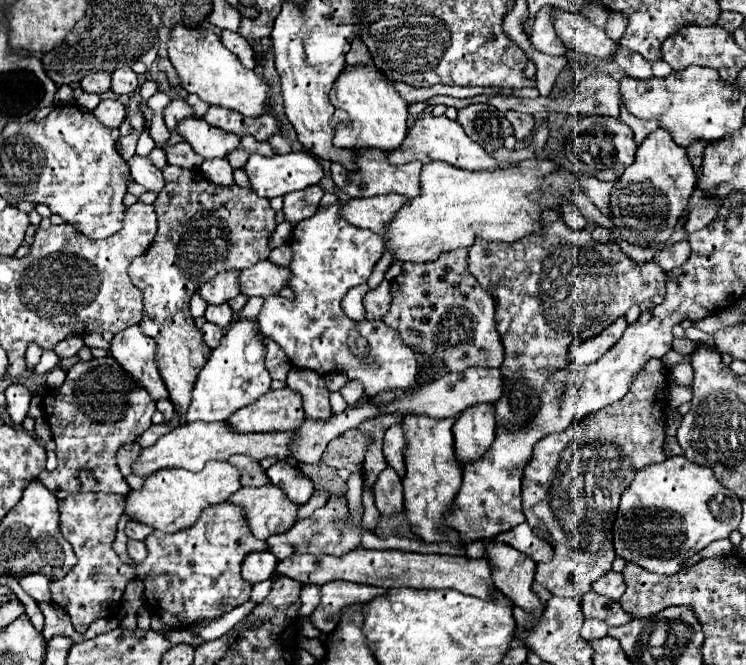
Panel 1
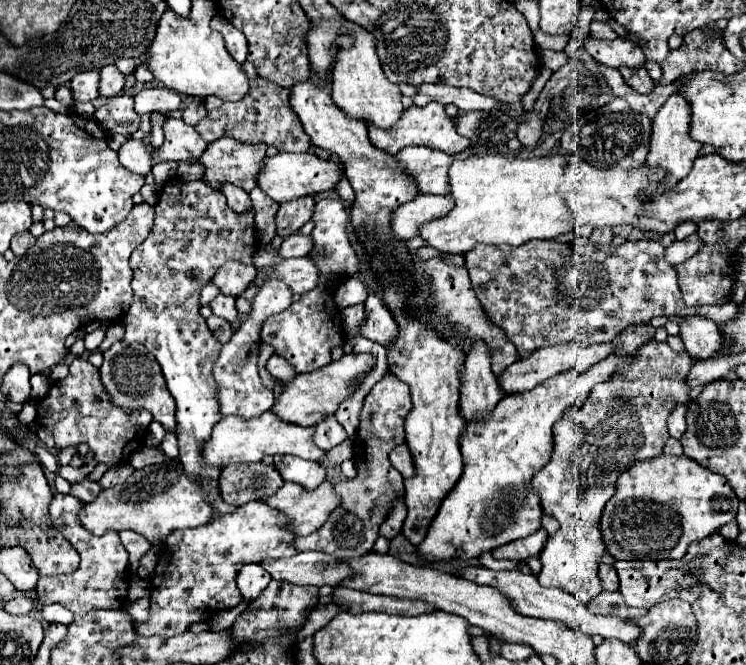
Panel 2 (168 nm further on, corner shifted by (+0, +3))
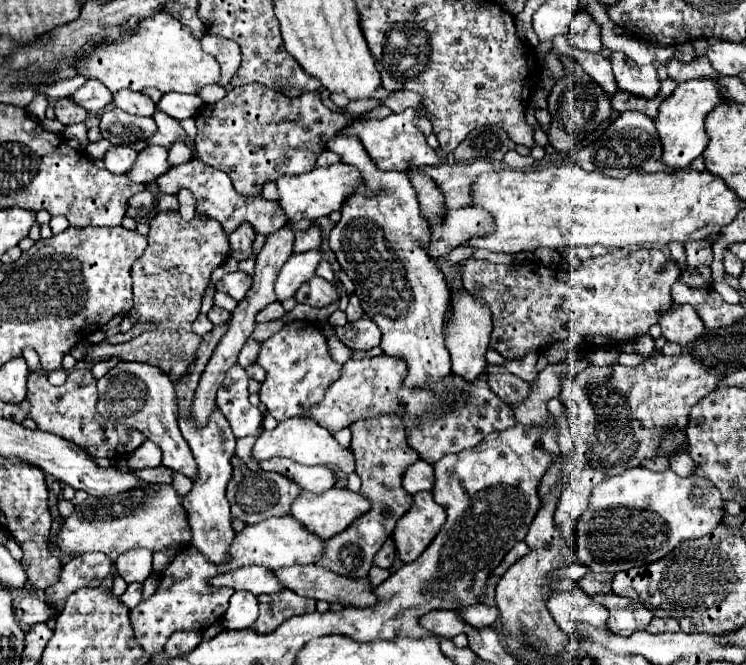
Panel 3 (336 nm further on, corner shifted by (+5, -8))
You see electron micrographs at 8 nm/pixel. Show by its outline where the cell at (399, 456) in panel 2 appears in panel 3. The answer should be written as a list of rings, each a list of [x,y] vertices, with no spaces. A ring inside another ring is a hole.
[[[418,460],[414,464],[410,464],[402,476],[402,486],[408,494],[416,494],[422,490],[432,490],[434,486],[434,468],[424,462]]]

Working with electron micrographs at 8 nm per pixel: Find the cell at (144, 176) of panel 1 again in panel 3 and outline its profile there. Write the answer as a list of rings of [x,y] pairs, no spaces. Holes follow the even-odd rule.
[[[114,146],[110,152],[106,152],[104,166],[112,174],[124,174],[134,166],[136,158],[138,158],[138,152],[132,150],[130,146]]]

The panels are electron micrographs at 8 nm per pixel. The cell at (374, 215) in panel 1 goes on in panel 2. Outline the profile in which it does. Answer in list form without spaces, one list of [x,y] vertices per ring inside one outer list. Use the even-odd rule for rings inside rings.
[[[417,195],[393,213],[393,233],[397,239],[417,237],[417,229],[433,217],[445,217],[453,209],[453,199],[447,195]]]

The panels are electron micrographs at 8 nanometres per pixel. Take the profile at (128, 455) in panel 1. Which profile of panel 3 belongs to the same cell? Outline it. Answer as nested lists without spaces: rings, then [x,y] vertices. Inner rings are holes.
[[[164,466],[134,470],[134,476],[140,478],[142,482],[168,482],[168,484],[172,482],[172,472],[168,472],[168,468]]]

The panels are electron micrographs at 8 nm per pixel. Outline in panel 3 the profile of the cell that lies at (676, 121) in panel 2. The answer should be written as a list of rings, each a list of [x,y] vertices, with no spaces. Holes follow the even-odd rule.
[[[688,80],[678,84],[672,96],[662,100],[658,116],[654,118],[660,142],[662,142],[662,162],[668,168],[686,168],[694,158],[698,158],[708,146],[708,136],[704,132],[706,114],[726,98],[716,86],[716,80]]]

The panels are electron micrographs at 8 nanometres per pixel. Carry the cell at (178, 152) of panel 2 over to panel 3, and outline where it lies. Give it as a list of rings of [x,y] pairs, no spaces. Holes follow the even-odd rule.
[[[146,146],[140,152],[140,160],[136,160],[136,168],[128,172],[128,178],[134,182],[152,182],[166,174],[172,168],[168,162],[168,148],[166,146]]]

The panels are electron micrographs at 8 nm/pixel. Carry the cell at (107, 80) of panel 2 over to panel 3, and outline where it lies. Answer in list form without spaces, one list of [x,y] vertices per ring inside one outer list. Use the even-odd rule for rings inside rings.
[[[88,80],[80,90],[72,94],[72,98],[88,112],[100,112],[112,102],[112,92],[100,84],[100,80]]]

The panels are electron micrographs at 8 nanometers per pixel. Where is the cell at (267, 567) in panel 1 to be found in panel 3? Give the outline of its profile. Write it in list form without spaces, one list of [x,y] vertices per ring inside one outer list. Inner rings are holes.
[[[238,590],[230,598],[230,608],[224,614],[224,628],[244,630],[254,624],[258,616],[258,598],[248,590]]]

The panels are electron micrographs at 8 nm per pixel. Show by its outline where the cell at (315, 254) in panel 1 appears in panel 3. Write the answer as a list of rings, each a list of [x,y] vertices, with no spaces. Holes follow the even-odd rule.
[[[304,320],[288,322],[268,340],[264,340],[258,354],[258,364],[268,374],[260,388],[260,400],[266,404],[268,414],[272,414],[276,420],[300,416],[304,408],[316,404],[316,400],[324,396],[324,388],[336,380],[342,368],[328,356],[328,342],[322,330]]]

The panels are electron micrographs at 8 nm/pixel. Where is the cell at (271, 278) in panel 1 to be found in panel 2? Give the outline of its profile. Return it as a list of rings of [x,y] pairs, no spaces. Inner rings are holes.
[[[299,257],[299,259],[283,259],[277,267],[273,267],[271,271],[259,275],[253,285],[261,287],[267,279],[271,277],[279,277],[281,281],[285,281],[293,293],[307,293],[309,289],[313,289],[313,285],[317,285],[317,265],[313,265],[311,257]]]

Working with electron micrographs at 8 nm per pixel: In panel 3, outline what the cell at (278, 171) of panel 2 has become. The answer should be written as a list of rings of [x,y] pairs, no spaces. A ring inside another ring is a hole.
[[[344,162],[326,166],[326,168],[314,168],[310,172],[296,174],[296,176],[280,176],[280,180],[276,180],[276,186],[280,196],[278,204],[290,222],[298,222],[302,218],[316,220],[320,216],[328,216],[330,212],[342,208],[346,196],[350,196],[352,192],[364,192],[364,186],[360,184],[360,174],[356,172],[356,168]]]

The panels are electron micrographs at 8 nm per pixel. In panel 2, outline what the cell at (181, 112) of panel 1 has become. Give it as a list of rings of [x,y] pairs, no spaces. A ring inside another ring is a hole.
[[[143,89],[141,93],[135,95],[135,111],[139,115],[153,111],[169,115],[171,111],[179,109],[179,105],[181,105],[181,97],[171,89]]]

